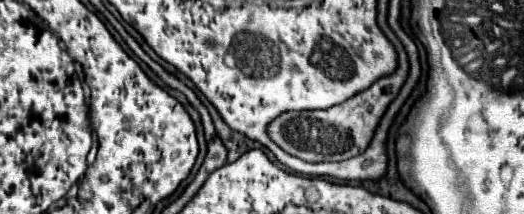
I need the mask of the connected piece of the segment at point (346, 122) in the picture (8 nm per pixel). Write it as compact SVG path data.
M388 33L388 37L396 45L396 51L398 51L396 73L392 73L390 77L378 79L370 89L350 97L342 105L334 105L334 107L322 109L322 111L282 113L268 127L272 141L276 145L280 145L282 149L286 149L286 153L300 157L302 161L310 161L310 163L346 161L346 159L352 159L352 157L358 157L360 153L364 153L368 149L370 141L374 139L374 133L376 133L386 109L390 107L390 103L398 97L400 89L404 87L404 83L408 79L408 71L410 71L408 55L406 55L400 39L392 37L392 33Z

